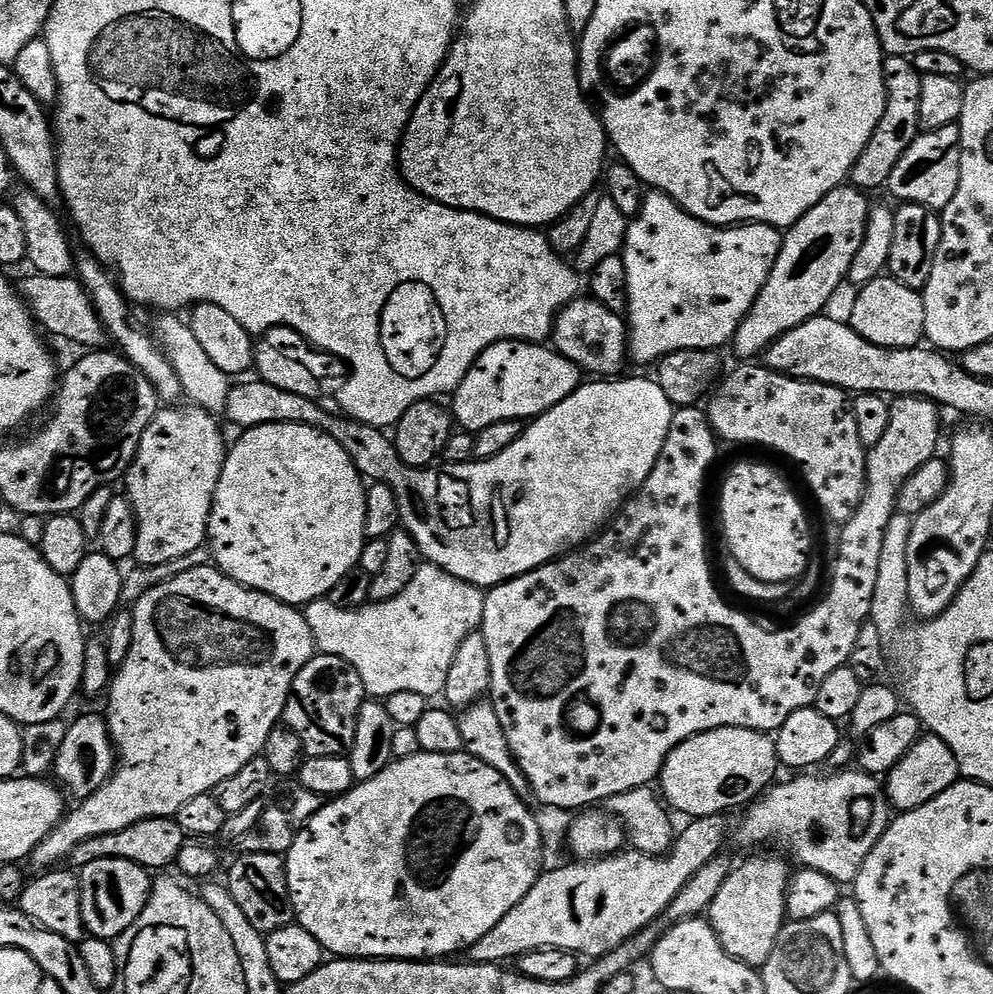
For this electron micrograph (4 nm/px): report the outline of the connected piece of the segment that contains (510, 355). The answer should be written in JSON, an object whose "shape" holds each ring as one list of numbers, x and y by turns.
{"shape":[[503,340,490,346,470,366,466,378,462,378,451,397,450,412,463,431,475,434,486,426,494,426,494,422,531,421,558,406,558,402,575,392,581,383,581,368,551,347,543,343]]}

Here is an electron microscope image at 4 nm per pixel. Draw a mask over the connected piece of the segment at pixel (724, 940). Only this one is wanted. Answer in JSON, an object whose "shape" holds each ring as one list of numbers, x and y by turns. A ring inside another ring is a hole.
{"shape":[[772,856,752,858,729,873,706,914,721,946,736,960,755,968,762,968,769,960,786,920,791,876,787,864]]}

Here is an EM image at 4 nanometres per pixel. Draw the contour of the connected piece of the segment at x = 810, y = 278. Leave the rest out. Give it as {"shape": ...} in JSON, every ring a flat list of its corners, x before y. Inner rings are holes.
{"shape":[[855,186,836,188,783,233,784,241,770,278,730,341,730,348,744,356,740,358,759,357,778,337,827,309,824,307,831,302,840,283,847,281,854,254,858,254,866,234,870,200,864,196,867,195]]}

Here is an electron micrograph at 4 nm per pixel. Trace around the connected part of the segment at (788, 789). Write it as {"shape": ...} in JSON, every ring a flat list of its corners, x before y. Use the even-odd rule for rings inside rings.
{"shape":[[863,770,852,771,833,771,828,776,800,774,797,775,800,776,797,780,788,780,785,784,777,783,769,787,743,813,744,821,740,824,741,842,748,848,756,848,759,844,781,844,797,860,800,868,818,870,818,874,834,878,841,886,851,885,858,870,862,870,862,862,866,862,866,854,874,850,878,838,882,838,894,819,894,809,888,802,888,793,881,781]]}

